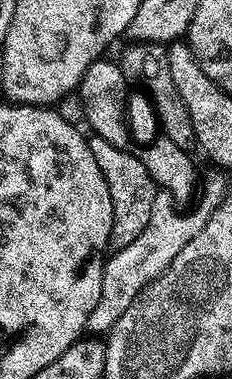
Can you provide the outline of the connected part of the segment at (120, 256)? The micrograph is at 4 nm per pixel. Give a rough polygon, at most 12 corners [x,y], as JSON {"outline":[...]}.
{"outline":[[160,190],[137,241],[104,262],[88,332],[110,331],[199,232]]}

